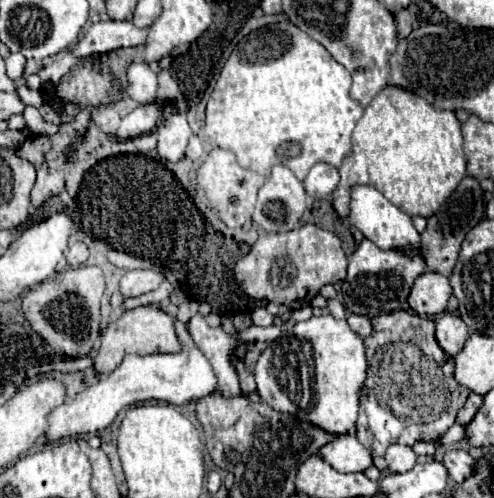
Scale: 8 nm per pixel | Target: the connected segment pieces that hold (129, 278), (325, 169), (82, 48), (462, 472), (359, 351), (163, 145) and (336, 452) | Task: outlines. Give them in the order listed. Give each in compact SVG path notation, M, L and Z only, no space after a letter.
M130 270L120 280L120 292L124 296L142 296L156 290L164 282L164 276L156 270Z
M318 162L312 166L304 180L304 188L312 198L328 198L336 188L340 176L338 170L326 162Z
M96 22L72 48L72 54L76 58L86 58L92 54L106 54L124 46L142 46L146 42L146 36L148 28L136 28L132 22Z
M450 450L444 454L444 466L448 468L454 482L462 482L464 478L468 478L472 474L474 462L476 460L466 450Z
M328 314L298 322L286 334L276 338L258 358L254 380L260 400L274 410L294 414L326 432L346 434L354 430L356 424L366 368L364 340L352 332L346 318L336 320Z
M172 114L158 126L158 154L168 162L178 162L184 156L190 136L188 120L182 114Z
M354 434L332 440L318 452L318 456L338 472L364 472L372 466L372 454L356 440Z

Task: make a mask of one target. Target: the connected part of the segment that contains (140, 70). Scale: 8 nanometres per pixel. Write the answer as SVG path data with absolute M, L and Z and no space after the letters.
M134 62L128 68L128 88L126 92L130 94L130 98L138 104L152 104L156 100L156 92L158 92L158 78L156 74L150 70L148 64L142 62Z

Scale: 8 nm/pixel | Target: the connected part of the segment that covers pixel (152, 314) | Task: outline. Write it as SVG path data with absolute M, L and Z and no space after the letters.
M152 304L138 306L134 310L126 310L118 320L110 322L108 328L102 332L102 344L94 358L94 370L98 374L112 372L120 364L120 360L124 360L124 356L128 354L140 354L140 356L156 354L156 352L174 354L180 350L182 350L182 344L174 330L174 318L158 306L152 306Z

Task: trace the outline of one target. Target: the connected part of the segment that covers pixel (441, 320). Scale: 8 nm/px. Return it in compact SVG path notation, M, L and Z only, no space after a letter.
M446 312L436 318L436 340L448 356L456 356L464 348L468 336L468 328L460 316Z

